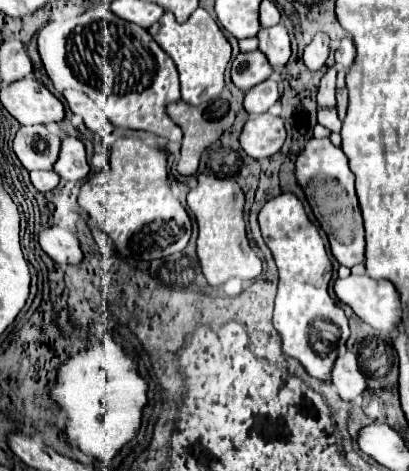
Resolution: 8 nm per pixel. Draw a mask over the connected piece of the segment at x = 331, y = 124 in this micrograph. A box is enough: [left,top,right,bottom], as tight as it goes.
[317,108,341,132]

